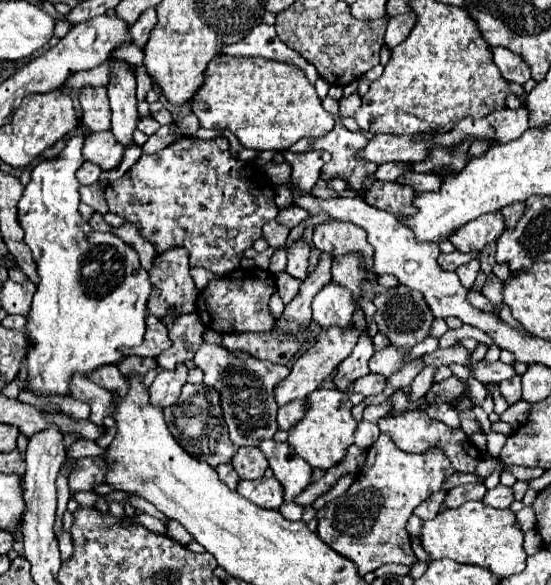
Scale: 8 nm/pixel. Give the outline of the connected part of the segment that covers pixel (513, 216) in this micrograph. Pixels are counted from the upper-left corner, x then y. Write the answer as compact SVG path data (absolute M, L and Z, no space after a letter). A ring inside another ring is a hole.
M518 202L518 204L510 204L510 206L502 208L502 214L504 214L504 220L506 220L508 228L514 228L514 224L518 224L518 220L522 218L524 206L526 206L524 202Z

